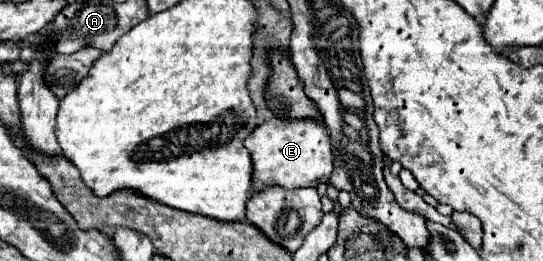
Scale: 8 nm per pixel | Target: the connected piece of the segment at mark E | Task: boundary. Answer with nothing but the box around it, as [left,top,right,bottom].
[243,119,333,191]

